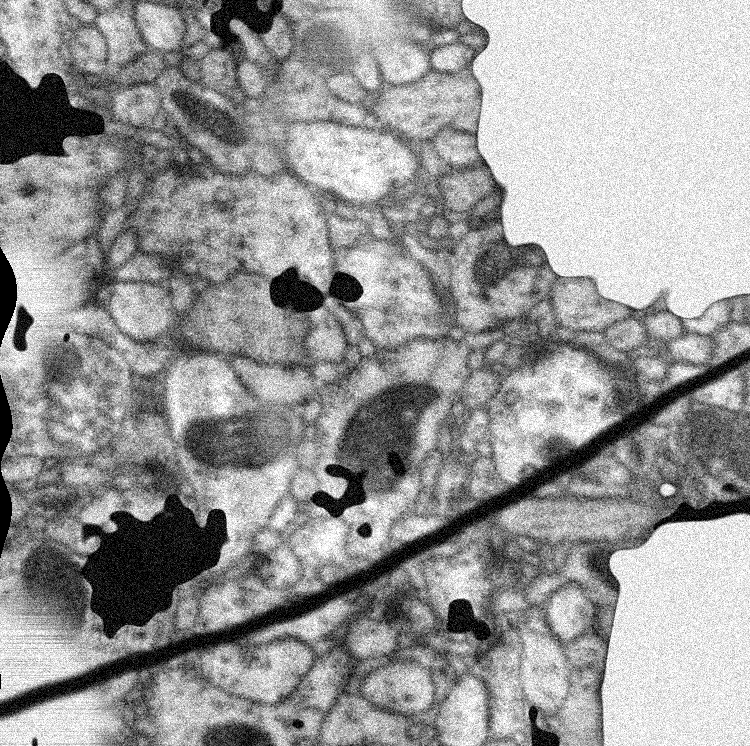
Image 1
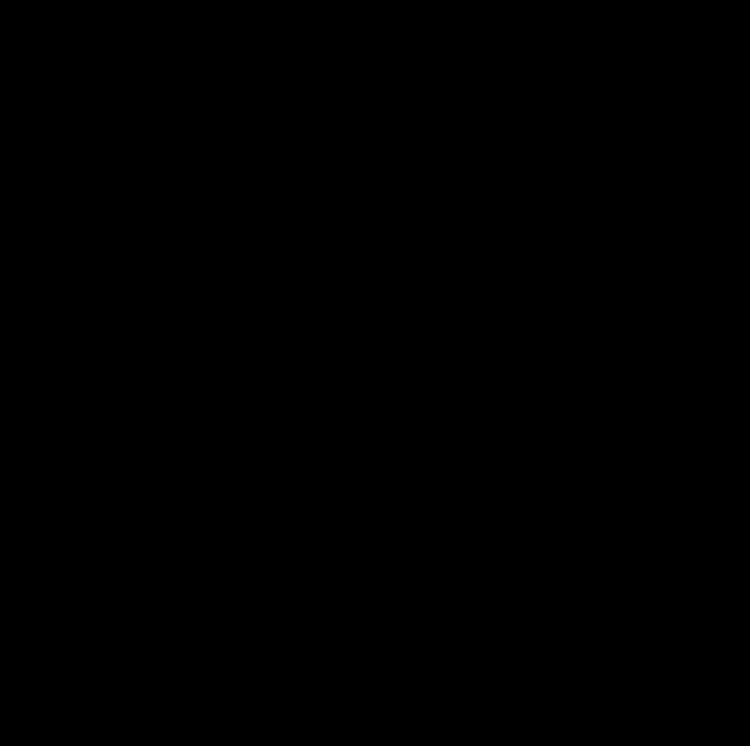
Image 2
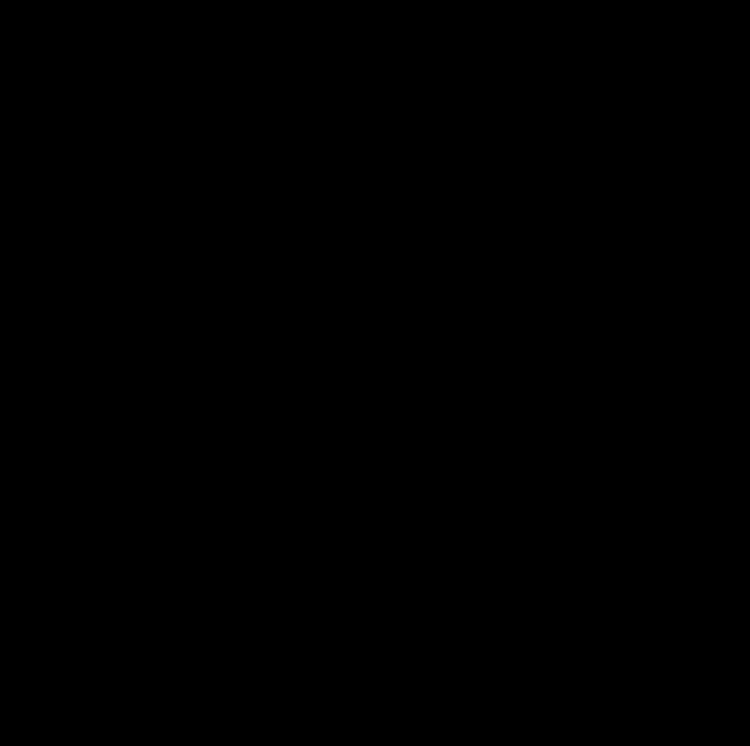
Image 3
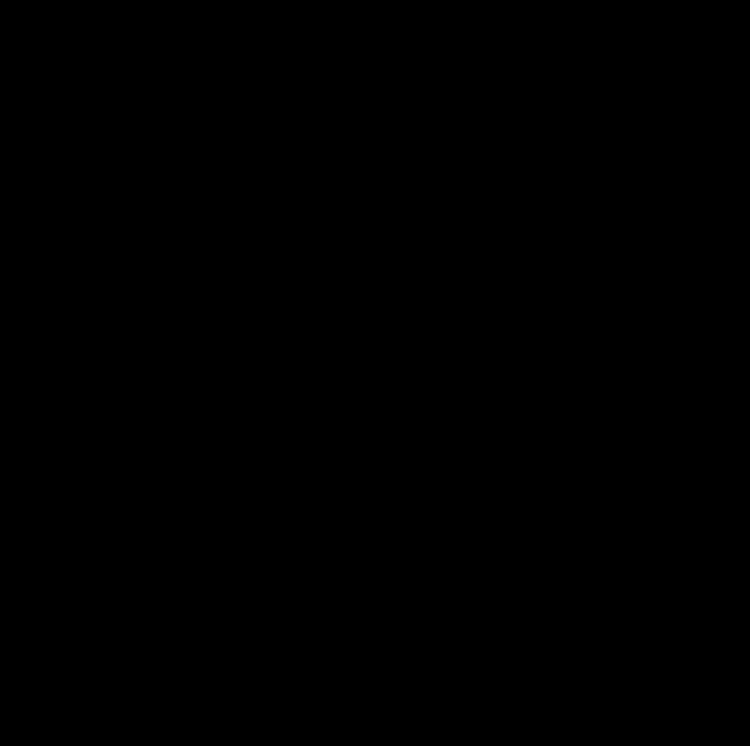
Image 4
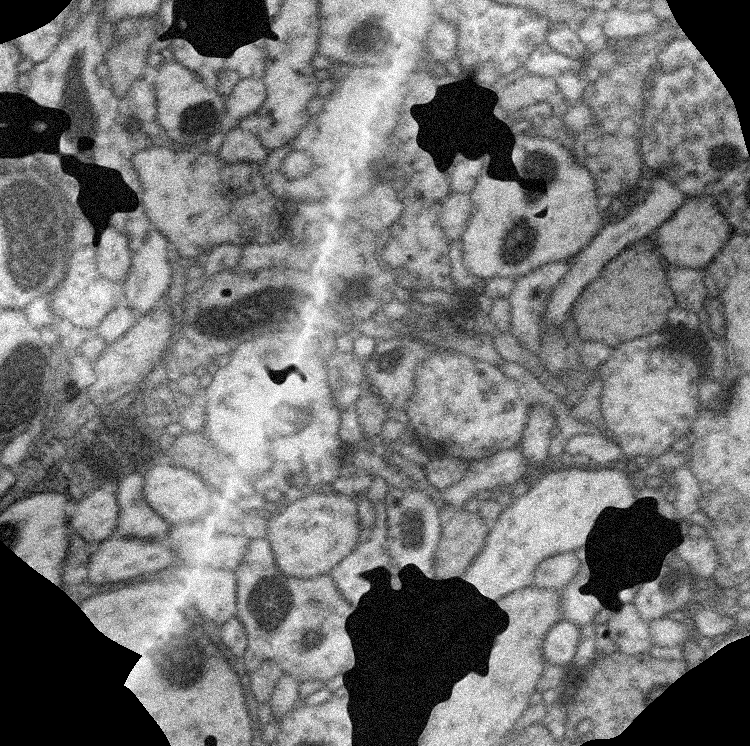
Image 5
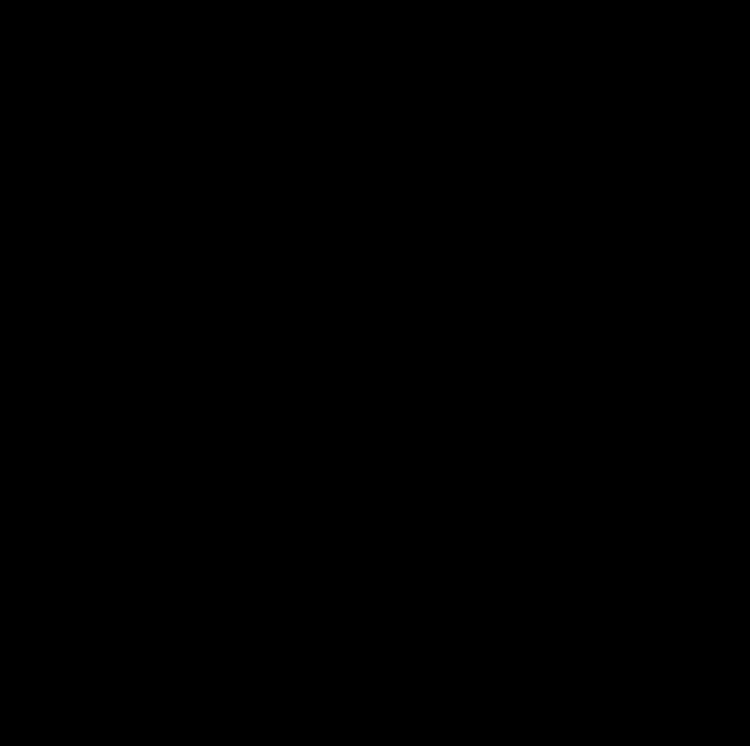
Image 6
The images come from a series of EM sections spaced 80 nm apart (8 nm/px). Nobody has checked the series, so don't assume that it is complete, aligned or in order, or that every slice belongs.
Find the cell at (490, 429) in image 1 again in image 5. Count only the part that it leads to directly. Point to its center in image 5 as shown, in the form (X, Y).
(244, 405)

